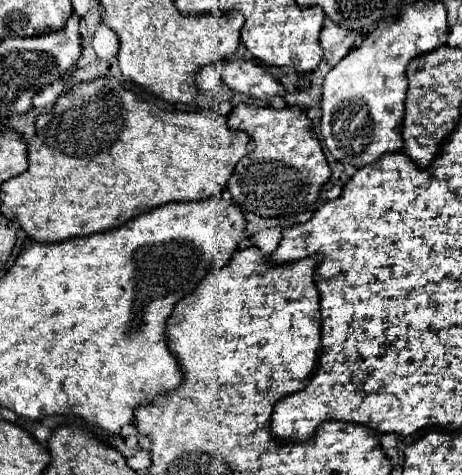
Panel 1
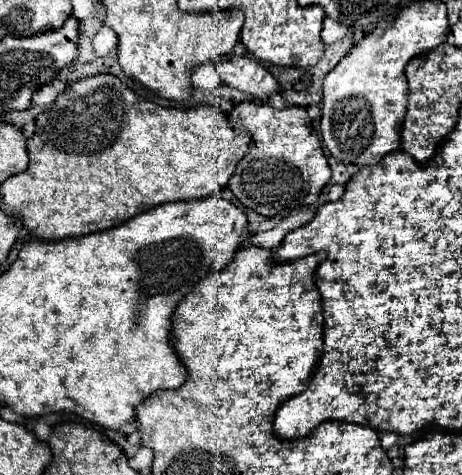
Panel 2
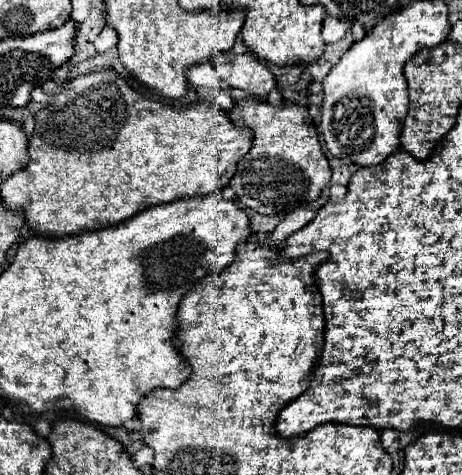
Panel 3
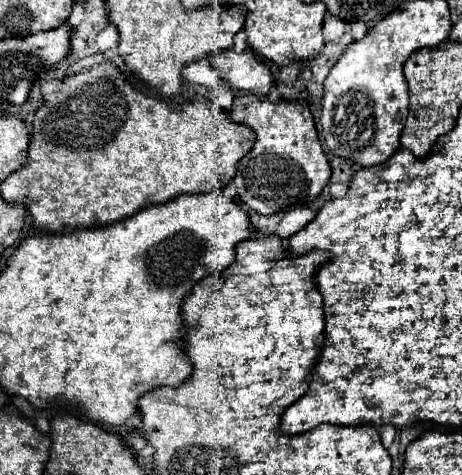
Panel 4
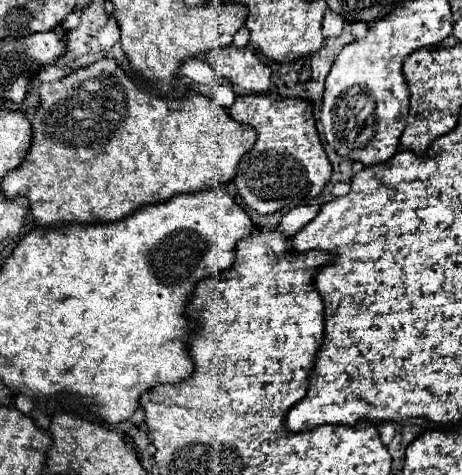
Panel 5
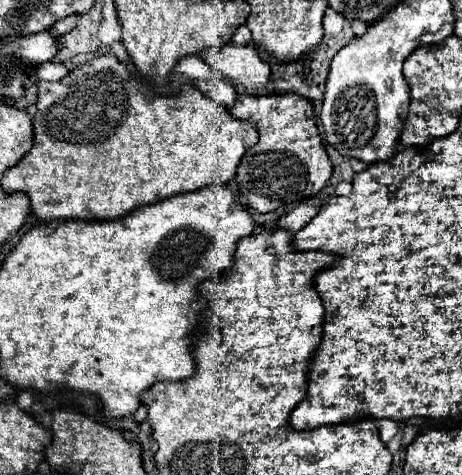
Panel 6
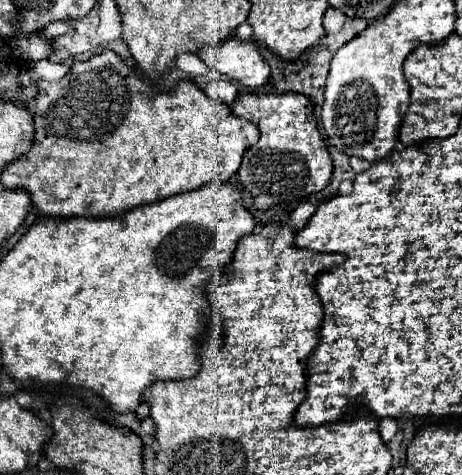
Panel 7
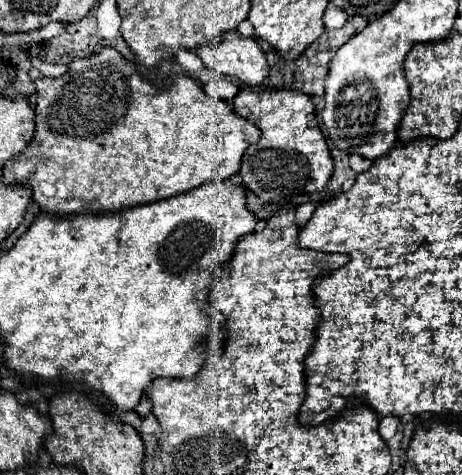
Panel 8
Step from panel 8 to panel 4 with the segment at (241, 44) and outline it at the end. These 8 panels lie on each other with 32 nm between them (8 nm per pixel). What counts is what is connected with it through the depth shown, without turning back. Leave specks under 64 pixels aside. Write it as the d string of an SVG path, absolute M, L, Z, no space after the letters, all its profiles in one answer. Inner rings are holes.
M232 48L214 52L214 56L210 56L210 62L220 78L226 80L234 90L266 96L274 86L272 72L264 62L258 60L258 56L254 56L252 50L246 50L242 54L236 54Z

